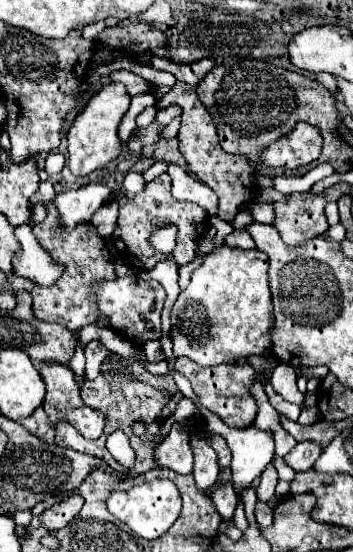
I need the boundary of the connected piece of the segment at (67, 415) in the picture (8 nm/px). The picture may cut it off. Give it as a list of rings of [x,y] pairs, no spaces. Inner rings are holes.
[[[45,361],[39,365],[39,373],[47,385],[47,395],[45,395],[45,401],[43,401],[43,409],[49,417],[49,423],[51,427],[55,427],[59,421],[67,421],[69,425],[73,425],[79,433],[85,439],[99,439],[101,433],[103,433],[103,423],[105,419],[101,417],[101,413],[97,413],[95,409],[89,409],[83,401],[81,401],[81,395],[79,395],[79,385],[75,383],[75,377],[73,377],[73,371],[67,367],[67,365],[61,365],[61,363],[53,363],[53,361]]]

